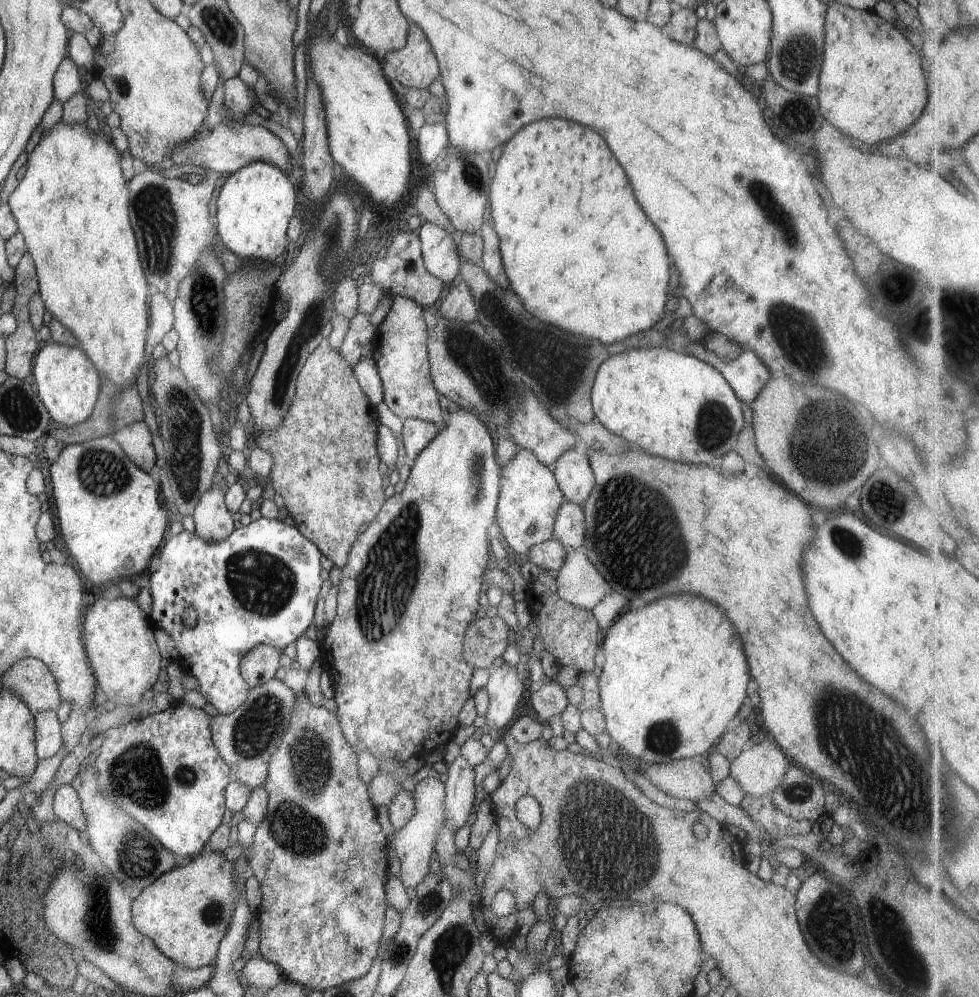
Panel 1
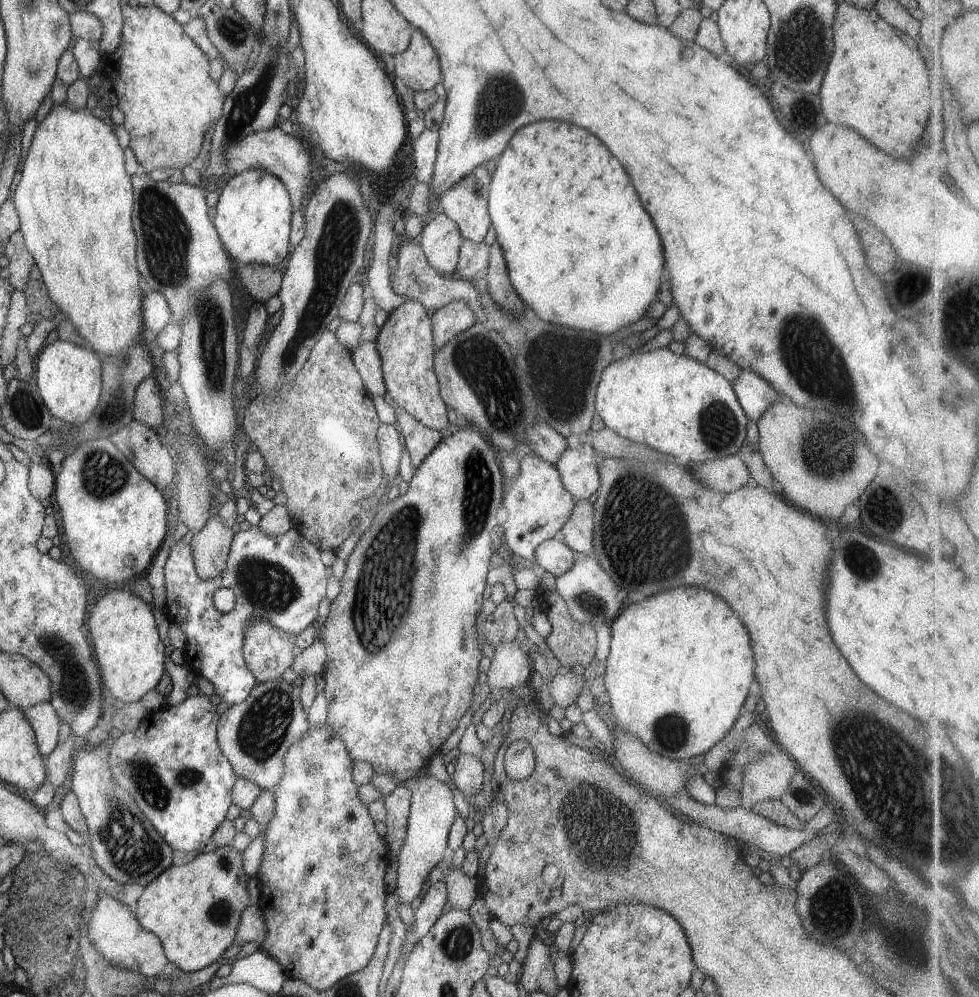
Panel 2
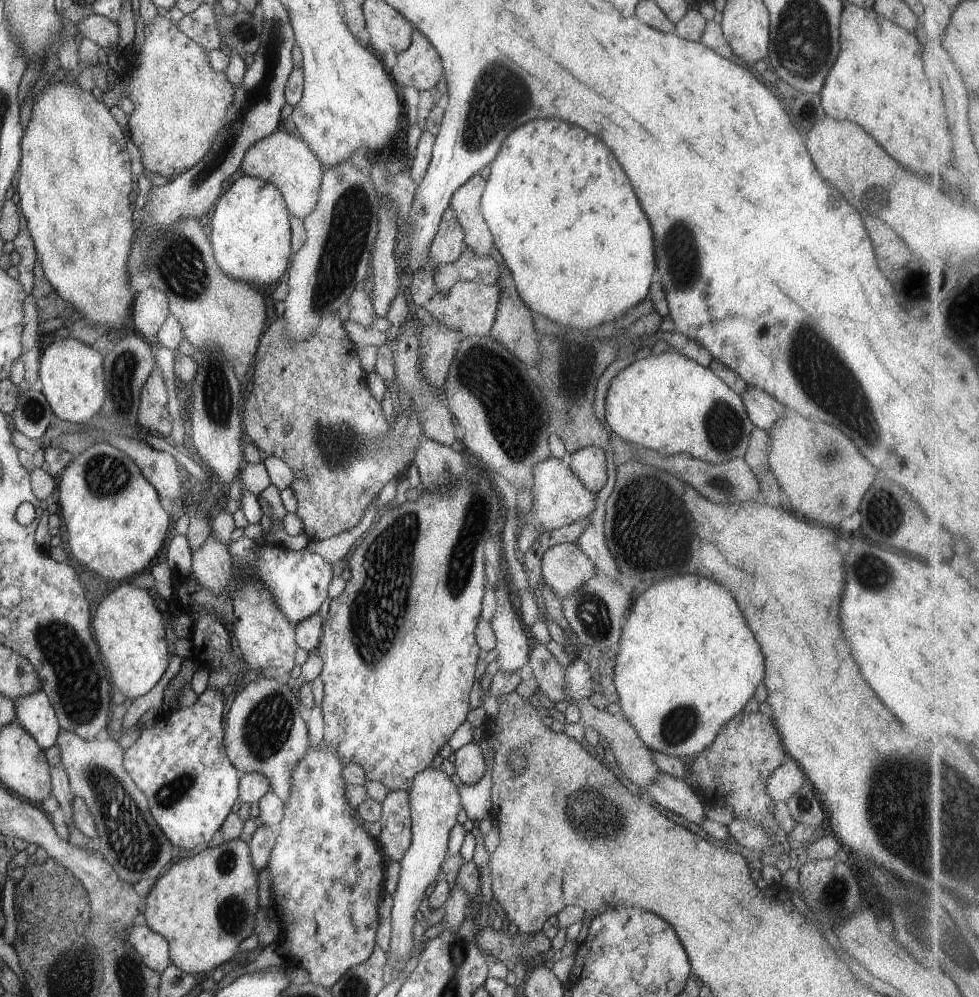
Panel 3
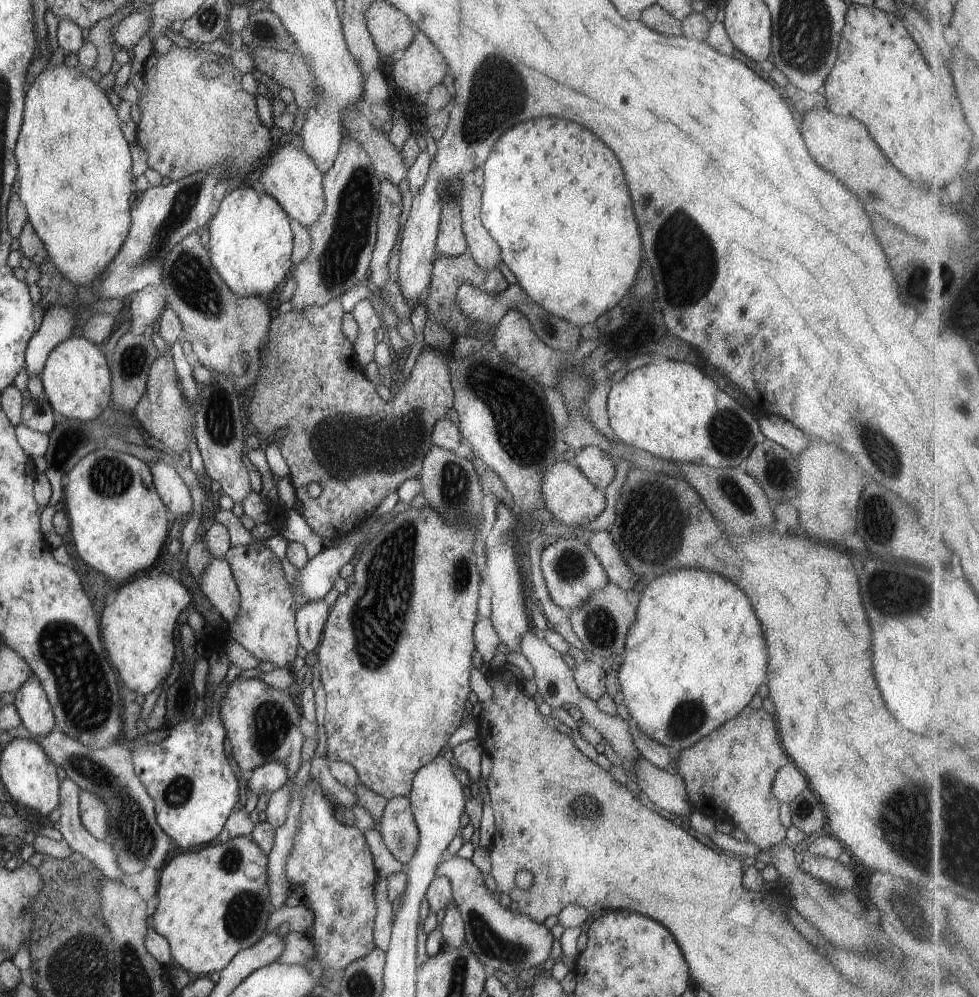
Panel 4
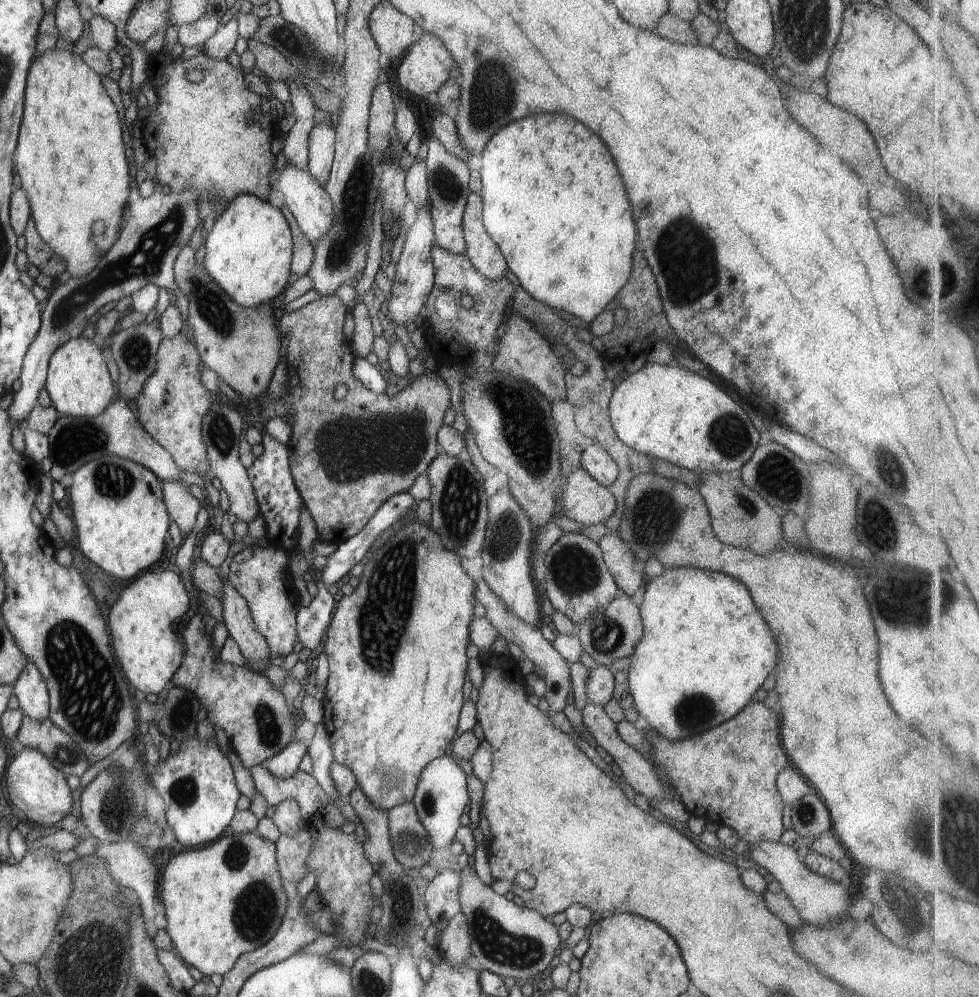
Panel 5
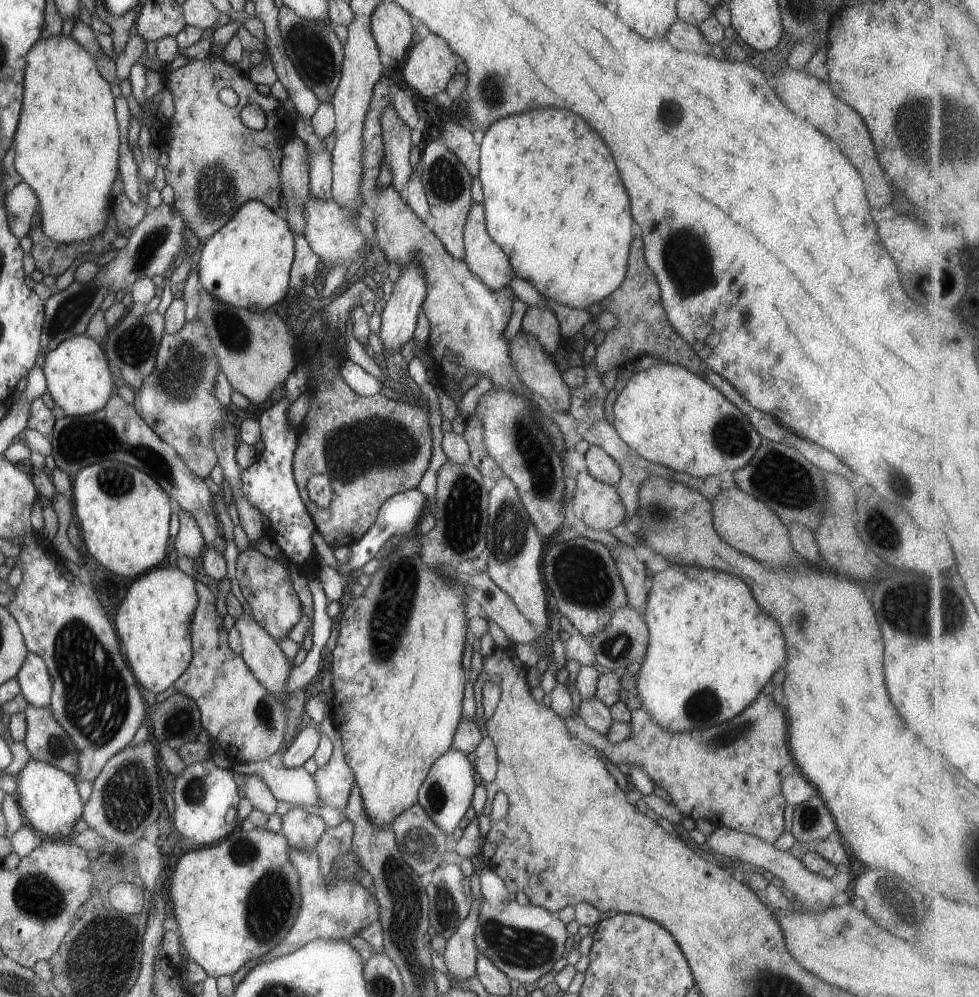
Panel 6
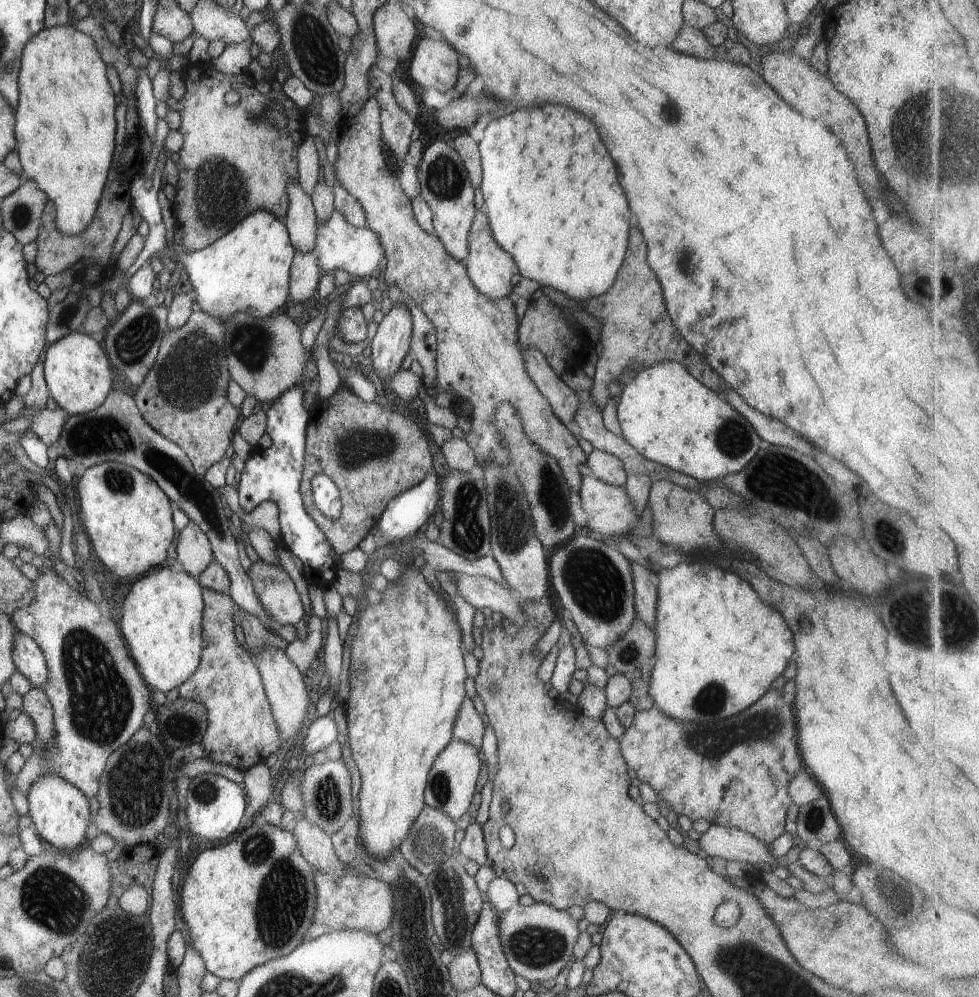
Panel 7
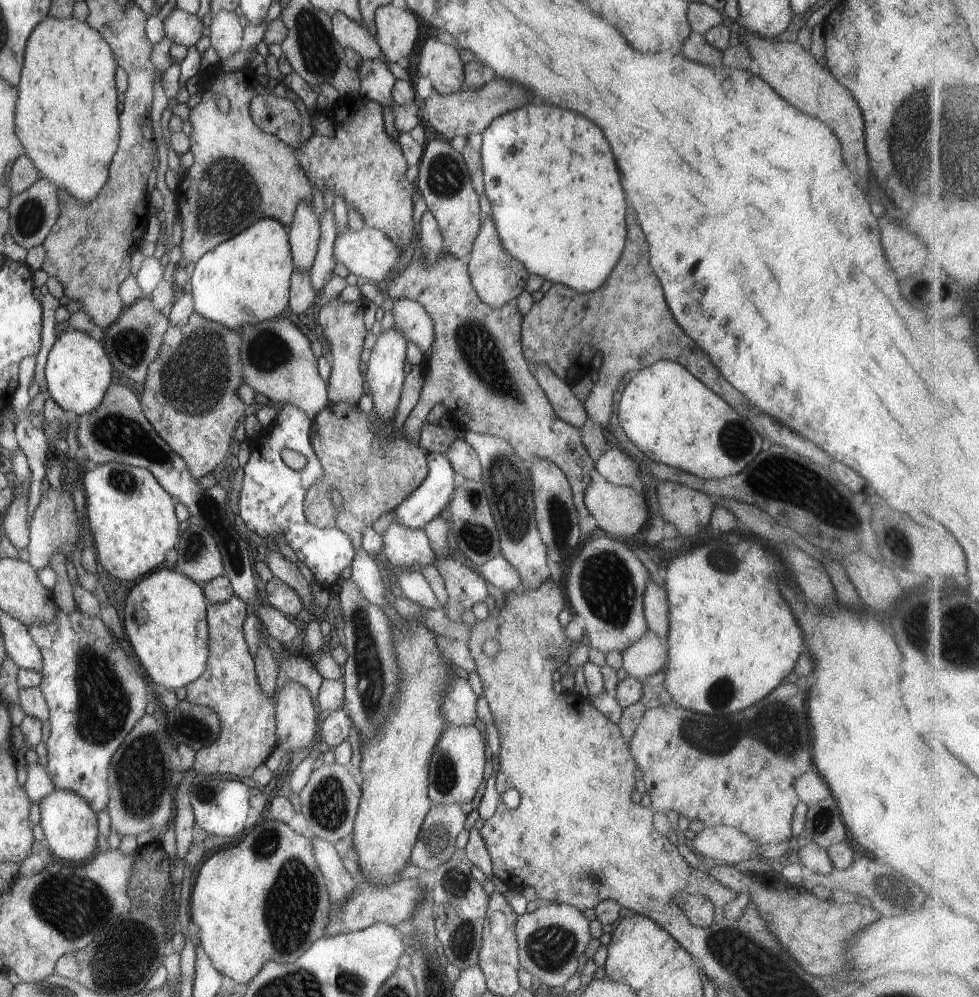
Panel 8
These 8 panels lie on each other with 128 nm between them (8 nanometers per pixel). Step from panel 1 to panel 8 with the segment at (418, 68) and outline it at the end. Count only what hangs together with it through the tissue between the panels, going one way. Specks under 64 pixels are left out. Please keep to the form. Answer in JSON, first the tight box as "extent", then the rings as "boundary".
{"extent":[417,37,463,94],"boundary":[[[436,37],[427,38],[417,58],[418,76],[429,78],[439,94],[451,94],[463,87],[463,64],[457,48],[440,43]]]}

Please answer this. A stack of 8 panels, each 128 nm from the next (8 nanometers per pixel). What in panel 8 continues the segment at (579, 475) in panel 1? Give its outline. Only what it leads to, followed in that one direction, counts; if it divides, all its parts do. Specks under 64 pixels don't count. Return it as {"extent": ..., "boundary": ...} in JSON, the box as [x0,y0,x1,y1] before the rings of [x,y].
{"extent":[594,448,638,487],"boundary":[[[610,448],[594,463],[594,468],[607,482],[621,487],[635,486],[638,474],[637,462],[624,450]]]}

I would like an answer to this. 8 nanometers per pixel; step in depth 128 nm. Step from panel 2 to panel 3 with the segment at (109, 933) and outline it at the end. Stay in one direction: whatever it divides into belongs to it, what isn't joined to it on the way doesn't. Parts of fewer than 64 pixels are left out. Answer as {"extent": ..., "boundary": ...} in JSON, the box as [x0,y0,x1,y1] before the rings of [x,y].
{"extent":[125,925,171,973],"boundary":[[[133,925],[125,930],[125,940],[141,956],[147,968],[160,973],[171,965],[167,941],[147,926]]]}

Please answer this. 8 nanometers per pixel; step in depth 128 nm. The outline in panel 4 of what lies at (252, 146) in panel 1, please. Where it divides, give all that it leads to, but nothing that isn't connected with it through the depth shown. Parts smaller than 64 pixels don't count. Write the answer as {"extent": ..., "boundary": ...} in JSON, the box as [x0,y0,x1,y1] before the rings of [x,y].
{"extent":[259,138,325,229],"boundary":[[[287,138],[273,144],[271,158],[267,160],[269,166],[265,166],[259,174],[259,182],[263,190],[275,198],[279,206],[290,219],[295,219],[306,229],[321,216],[325,202],[322,191],[322,173],[315,168],[313,160],[305,154],[302,148],[295,148],[289,144]]]}

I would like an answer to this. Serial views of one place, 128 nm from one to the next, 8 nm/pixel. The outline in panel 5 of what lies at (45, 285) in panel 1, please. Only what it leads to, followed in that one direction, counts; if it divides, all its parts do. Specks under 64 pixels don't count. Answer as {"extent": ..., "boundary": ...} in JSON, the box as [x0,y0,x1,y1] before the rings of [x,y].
{"extent":[13,47,132,277],"boundary":[[[56,47],[43,52],[37,56],[37,60],[33,60],[29,66],[28,86],[25,87],[24,102],[24,118],[21,119],[21,128],[19,140],[17,140],[17,148],[13,152],[13,164],[15,165],[17,174],[19,175],[21,188],[27,194],[27,202],[29,202],[29,210],[31,218],[34,220],[37,234],[41,240],[63,260],[65,264],[65,272],[71,277],[78,277],[87,274],[93,270],[93,267],[99,259],[111,248],[116,241],[117,232],[119,232],[119,222],[121,222],[121,214],[128,201],[130,192],[130,183],[132,182],[132,173],[127,166],[128,152],[125,152],[125,144],[123,144],[123,136],[121,136],[121,124],[119,124],[120,115],[117,114],[115,104],[109,99],[105,92],[105,88],[101,84],[99,75],[93,72],[83,60],[81,56],[67,52],[67,50],[57,50]]]}

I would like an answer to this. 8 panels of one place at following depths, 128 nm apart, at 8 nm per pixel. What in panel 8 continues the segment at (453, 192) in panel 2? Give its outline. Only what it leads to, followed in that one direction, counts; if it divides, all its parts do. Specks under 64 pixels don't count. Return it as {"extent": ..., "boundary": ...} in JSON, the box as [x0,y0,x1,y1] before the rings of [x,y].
{"extent":[466,215,529,308],"boundary":[[[482,215],[479,232],[473,240],[473,246],[469,252],[469,262],[466,264],[471,286],[473,286],[477,296],[487,306],[501,308],[509,300],[515,299],[525,288],[525,283],[529,274],[526,268],[506,253],[498,232],[495,230],[495,224],[490,216]]]}

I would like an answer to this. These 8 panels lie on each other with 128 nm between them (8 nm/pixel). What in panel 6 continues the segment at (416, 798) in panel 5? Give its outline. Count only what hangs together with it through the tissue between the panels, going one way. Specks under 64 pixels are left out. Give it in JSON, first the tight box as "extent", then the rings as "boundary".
{"extent":[416,748,474,835],"boundary":[[[449,748],[431,763],[427,776],[419,786],[416,796],[417,803],[429,816],[429,820],[447,835],[455,830],[457,822],[469,808],[474,791],[473,774],[474,768],[467,760],[467,755]]]}

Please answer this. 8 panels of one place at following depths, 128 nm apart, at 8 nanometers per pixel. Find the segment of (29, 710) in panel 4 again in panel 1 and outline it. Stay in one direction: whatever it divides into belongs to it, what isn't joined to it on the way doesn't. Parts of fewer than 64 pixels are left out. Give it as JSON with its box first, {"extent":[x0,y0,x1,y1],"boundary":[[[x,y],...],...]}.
{"extent":[33,710,62,759],"boundary":[[[45,710],[33,713],[35,720],[36,758],[46,759],[53,756],[62,744],[60,724],[55,711]]]}

